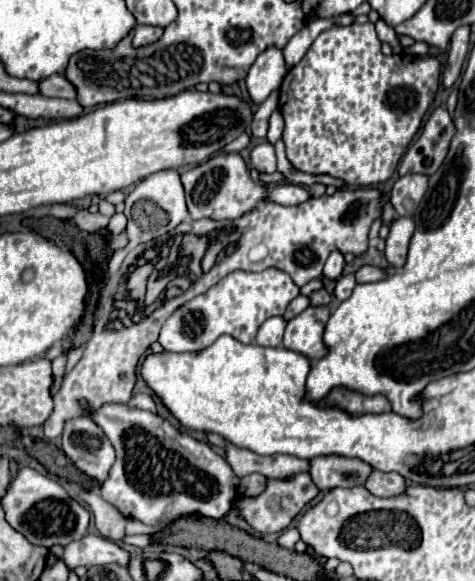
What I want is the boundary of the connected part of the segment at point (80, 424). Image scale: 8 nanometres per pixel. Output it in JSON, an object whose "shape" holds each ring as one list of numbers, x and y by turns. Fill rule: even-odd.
{"shape":[[74,418,66,422,62,448,74,466,96,482,106,480,108,470,116,460,110,440,106,440,98,424,90,418]]}

